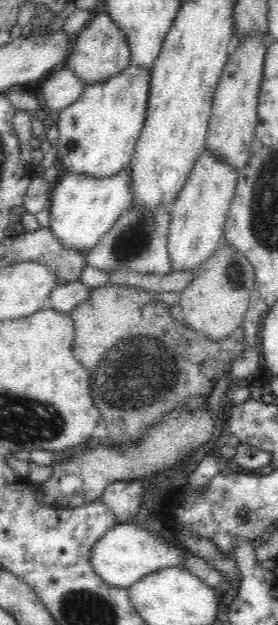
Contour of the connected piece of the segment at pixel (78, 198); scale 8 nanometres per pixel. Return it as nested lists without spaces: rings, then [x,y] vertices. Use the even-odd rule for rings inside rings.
[[[128,165],[117,172],[117,175],[108,178],[93,178],[93,176],[85,176],[85,174],[60,174],[51,192],[48,228],[55,236],[55,240],[59,240],[63,244],[63,248],[77,250],[81,253],[84,250],[90,251],[101,237],[113,227],[119,216],[132,208],[133,201],[134,194],[131,180],[129,180]]]

